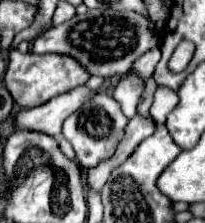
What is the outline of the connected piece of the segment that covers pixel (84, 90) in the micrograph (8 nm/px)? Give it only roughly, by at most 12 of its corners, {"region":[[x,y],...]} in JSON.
{"region":[[80,85],[24,109],[16,127],[60,137],[66,117],[98,91]]}

